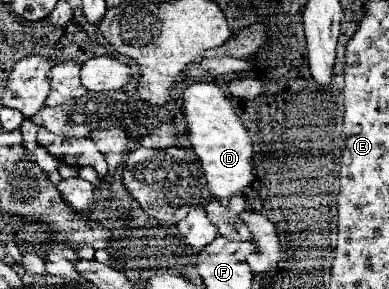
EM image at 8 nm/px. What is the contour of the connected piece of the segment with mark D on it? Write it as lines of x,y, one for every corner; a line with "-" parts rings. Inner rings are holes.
195,82
183,92
183,114
187,118
187,134
191,138
191,148
197,154
201,170
207,178
209,192
227,204
233,194
241,194
247,184
251,184
253,160
251,160
251,140
249,132
235,114
231,100
223,96
213,82

